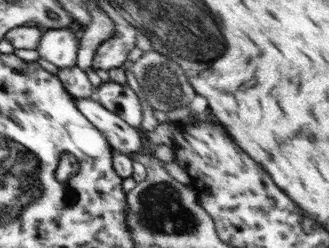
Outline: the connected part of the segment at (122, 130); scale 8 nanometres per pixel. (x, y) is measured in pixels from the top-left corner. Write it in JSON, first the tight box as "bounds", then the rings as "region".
{"bounds":[76,98,141,155],"region":[[[81,98],[76,101],[82,116],[91,122],[95,129],[105,134],[115,152],[127,155],[137,153],[137,150],[141,148],[141,138],[139,138],[137,130],[127,125],[117,114],[89,98]]]}

